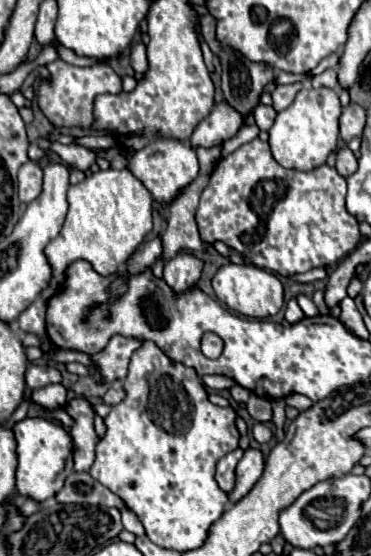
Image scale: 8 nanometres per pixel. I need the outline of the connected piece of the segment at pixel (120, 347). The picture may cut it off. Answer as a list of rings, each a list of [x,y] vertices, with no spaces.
[[[120,336],[112,338],[108,342],[108,346],[94,356],[100,376],[106,382],[124,380],[126,372],[128,372],[128,362],[130,362],[132,354],[140,348],[140,344],[142,342],[136,338],[120,338]]]

